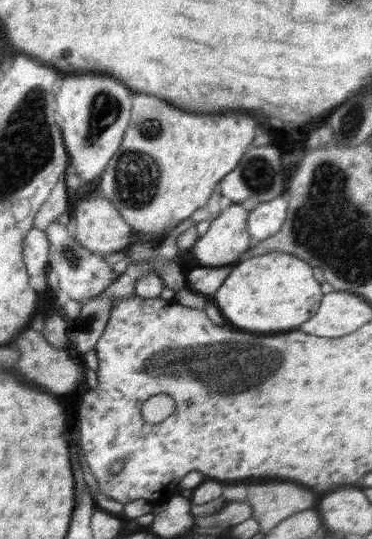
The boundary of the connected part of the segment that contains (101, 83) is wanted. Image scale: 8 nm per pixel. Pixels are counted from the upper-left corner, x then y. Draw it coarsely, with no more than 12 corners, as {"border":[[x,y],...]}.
{"border":[[61,76],[55,104],[70,165],[99,179],[125,137],[131,91]]}

